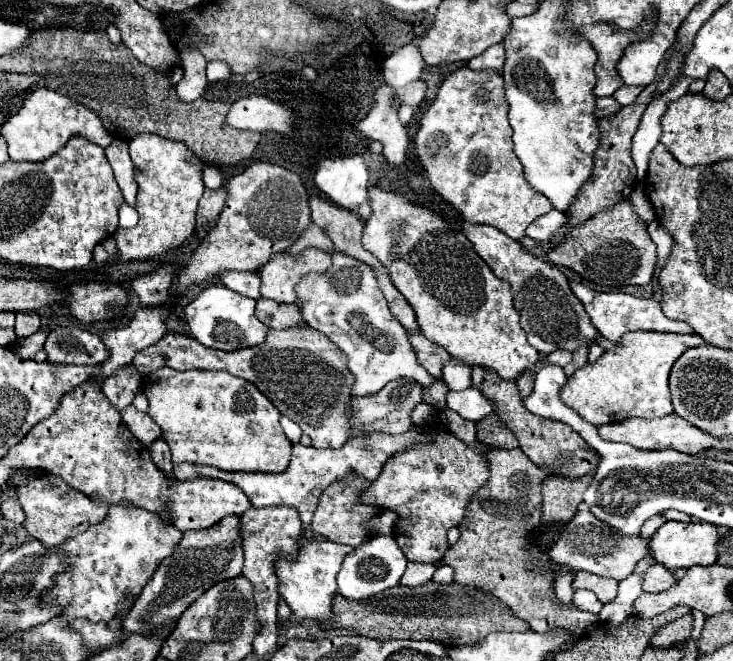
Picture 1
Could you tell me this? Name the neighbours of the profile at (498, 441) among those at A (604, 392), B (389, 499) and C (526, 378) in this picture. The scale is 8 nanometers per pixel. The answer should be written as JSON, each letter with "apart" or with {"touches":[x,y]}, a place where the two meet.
{"A":"apart","B":{"touches":[485,443]},"C":"apart"}

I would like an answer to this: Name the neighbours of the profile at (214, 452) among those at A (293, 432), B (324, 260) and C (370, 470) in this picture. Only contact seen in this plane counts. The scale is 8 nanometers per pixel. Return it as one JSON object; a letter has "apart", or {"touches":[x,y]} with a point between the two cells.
{"A":{"touches":[283,430]},"B":"apart","C":{"touches":[238,471]}}

